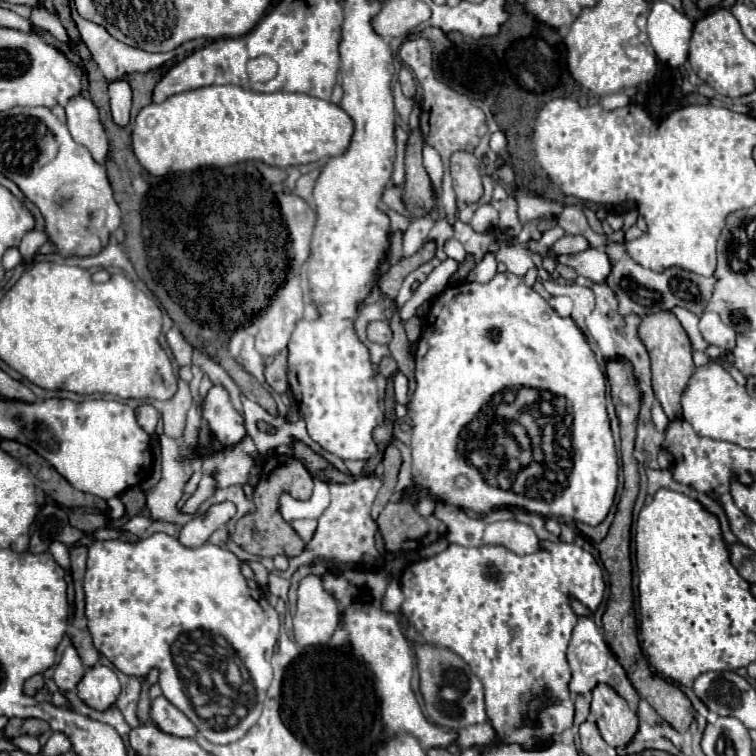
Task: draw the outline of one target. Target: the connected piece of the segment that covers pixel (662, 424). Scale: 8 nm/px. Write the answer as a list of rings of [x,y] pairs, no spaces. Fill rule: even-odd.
[[[654,403],[654,405],[652,405],[652,421],[654,421],[656,429],[658,429],[660,433],[664,433],[664,429],[666,429],[666,425],[668,425],[668,417],[666,417],[666,413],[662,411],[660,403]]]

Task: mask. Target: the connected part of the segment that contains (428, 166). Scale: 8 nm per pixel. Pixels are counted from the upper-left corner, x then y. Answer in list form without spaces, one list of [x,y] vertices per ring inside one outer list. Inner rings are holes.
[[[424,145],[424,169],[432,181],[432,191],[438,197],[440,185],[442,185],[442,161],[436,149],[430,149],[430,145]]]

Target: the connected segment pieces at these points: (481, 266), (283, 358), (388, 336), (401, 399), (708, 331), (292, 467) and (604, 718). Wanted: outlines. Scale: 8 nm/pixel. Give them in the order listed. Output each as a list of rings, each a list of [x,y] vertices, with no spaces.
[[[486,253],[484,259],[468,273],[468,281],[478,281],[478,283],[487,283],[494,277],[494,255]]]
[[[284,349],[284,351],[280,351],[276,357],[274,357],[274,361],[270,361],[268,363],[268,367],[266,367],[266,381],[268,381],[268,385],[274,389],[274,391],[278,391],[278,393],[284,393],[284,391],[288,391],[288,379],[286,379],[286,363],[288,361],[288,351]]]
[[[372,321],[372,323],[368,323],[366,335],[368,335],[368,341],[374,341],[374,343],[388,345],[392,341],[392,331],[388,327],[388,321]]]
[[[401,372],[397,373],[394,378],[393,385],[396,403],[406,405],[406,403],[408,403],[408,379],[406,375]]]
[[[704,313],[700,317],[700,333],[706,343],[716,347],[734,349],[736,345],[736,331],[734,327],[726,325],[716,313]]]
[[[274,455],[268,459],[268,463],[262,469],[262,477],[258,485],[254,487],[254,513],[244,515],[238,519],[234,533],[230,533],[232,541],[240,545],[244,551],[258,555],[258,557],[274,557],[274,555],[286,555],[286,557],[296,557],[302,553],[306,543],[300,539],[300,535],[292,529],[290,523],[282,521],[282,515],[278,513],[278,493],[290,491],[290,493],[312,493],[312,475],[306,471],[306,467],[286,455]]]
[[[598,685],[592,693],[590,713],[610,747],[624,747],[638,731],[638,717],[630,711],[628,703],[614,693],[608,685]]]

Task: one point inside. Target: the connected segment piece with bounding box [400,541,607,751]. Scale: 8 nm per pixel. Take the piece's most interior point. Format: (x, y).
(509, 617)

